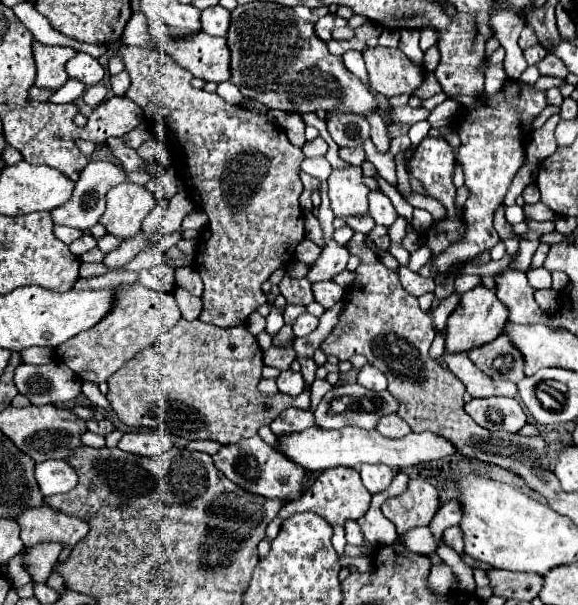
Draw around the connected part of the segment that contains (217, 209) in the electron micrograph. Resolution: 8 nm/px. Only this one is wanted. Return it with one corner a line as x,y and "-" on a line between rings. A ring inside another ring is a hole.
120,46
118,50
110,50
110,54
120,54
122,60
124,60
124,66
126,66
126,72
130,74
130,88
126,90
126,98
130,98
132,102
136,102
142,110
144,110
144,116
146,118
152,118
156,128
160,130
160,122
162,126
166,126
164,134
168,140
172,140
172,166
178,174
178,178
182,180
186,192
192,196
192,202
196,208
200,208
202,212
208,214
208,230
204,234
204,248
200,252
198,248
198,254
196,254
196,270
198,274
202,276
202,282
204,282
204,294
202,294
202,302
204,302
204,310
200,314
200,322
206,322
206,324
214,324
214,326
220,326
220,328
232,328
232,326
240,326
246,322
246,318
256,312
258,306
262,306
266,302
266,296
262,292
262,284
270,278
270,274
278,268
284,268
292,258
294,258
294,248
296,244
300,244
304,240
304,214
300,210
300,204
298,204
298,198
304,190
302,182
300,182
300,176
298,176
298,170
300,170
300,162
304,158
302,150
292,146
286,138
284,132
278,132
280,126
274,124
272,120
268,120
266,116
262,114
256,114
256,112
250,112
248,108
244,106
232,106
232,104
226,104
218,94
208,94
204,90
196,90
190,86
190,80
192,80
192,74
184,68
180,68
168,54
164,54
162,50
156,50
156,48
144,48
144,46
134,46
134,48
128,48
128,46

